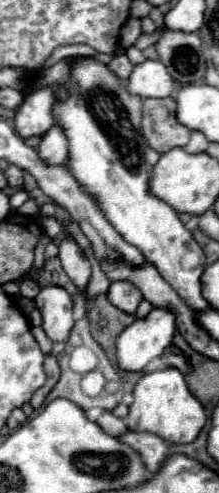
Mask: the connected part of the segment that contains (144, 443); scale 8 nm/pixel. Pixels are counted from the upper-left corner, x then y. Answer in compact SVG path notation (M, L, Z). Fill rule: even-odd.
M127 432L119 440L129 444L133 450L137 450L141 454L141 458L151 474L157 474L157 470L161 470L165 458L169 456L169 444L163 438L157 438L155 434Z

